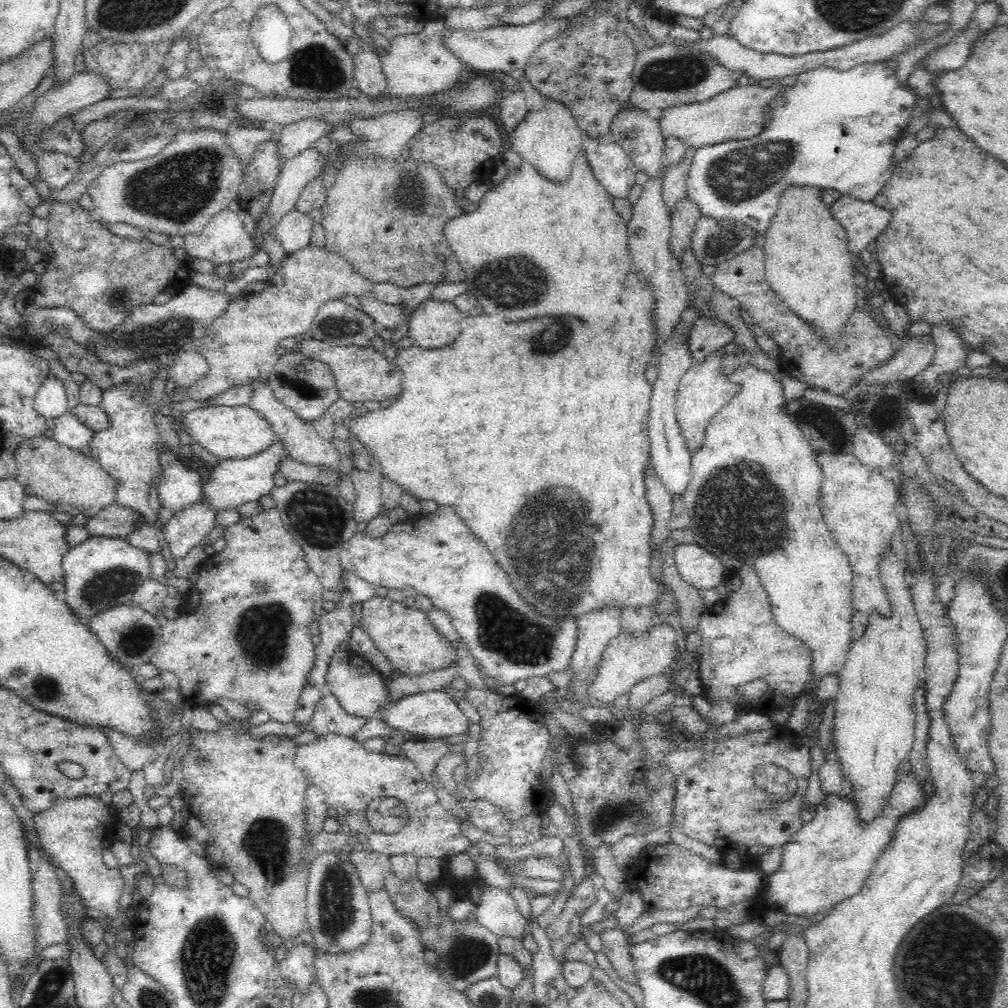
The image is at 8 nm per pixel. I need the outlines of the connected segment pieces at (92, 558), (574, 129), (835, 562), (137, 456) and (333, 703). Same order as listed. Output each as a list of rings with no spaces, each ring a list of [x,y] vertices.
[[[90,537],[84,542],[73,546],[61,560],[64,569],[64,603],[83,623],[88,624],[90,616],[96,616],[98,612],[104,612],[108,608],[114,608],[133,601],[136,590],[145,580],[150,579],[150,552],[132,546],[124,537]]]
[[[542,97],[545,106],[537,112],[529,111],[524,120],[510,132],[510,150],[517,152],[550,182],[566,182],[572,172],[571,165],[583,148],[582,131],[572,113],[561,102]]]
[[[743,360],[726,377],[740,385],[740,390],[707,424],[702,448],[691,453],[691,480],[682,496],[686,513],[690,515],[687,528],[694,535],[694,543],[721,560],[724,566],[754,566],[768,594],[773,620],[810,647],[811,673],[817,680],[828,674],[839,674],[852,641],[853,572],[822,517],[819,500],[823,472],[814,458],[816,450],[785,409],[782,375],[776,377]]]
[[[168,364],[160,366],[157,375],[149,382],[149,393],[145,401],[140,391],[137,393],[132,391],[134,388],[132,383],[122,383],[103,391],[102,400],[98,406],[108,415],[109,427],[95,431],[87,444],[90,448],[90,456],[118,483],[113,504],[119,504],[140,513],[146,518],[148,524],[154,524],[158,520],[158,514],[151,510],[148,500],[153,479],[163,472],[159,449],[156,446],[161,441],[161,436],[154,420],[154,412],[162,408],[166,378],[168,378]]]
[[[326,691],[317,702],[309,726],[318,737],[324,737],[331,733],[353,738],[365,723],[366,718],[352,716],[345,712],[337,698]]]

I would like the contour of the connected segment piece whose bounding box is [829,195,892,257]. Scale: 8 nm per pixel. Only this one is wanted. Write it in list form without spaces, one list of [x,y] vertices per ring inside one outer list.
[[[841,195],[829,205],[832,216],[847,232],[847,248],[856,257],[888,226],[892,214],[872,201]]]

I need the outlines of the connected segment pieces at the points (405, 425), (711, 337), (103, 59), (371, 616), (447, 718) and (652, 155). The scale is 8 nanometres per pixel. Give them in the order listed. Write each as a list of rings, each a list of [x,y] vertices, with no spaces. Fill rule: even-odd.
[[[630,270],[624,286],[624,308],[628,310],[626,320],[614,324],[612,330],[588,328],[586,324],[572,318],[540,318],[528,322],[504,322],[496,314],[465,316],[462,332],[454,342],[442,348],[420,348],[416,345],[399,349],[393,358],[401,370],[401,393],[387,408],[381,407],[370,412],[363,410],[360,415],[350,417],[345,425],[349,434],[357,438],[364,449],[376,456],[382,476],[394,481],[402,491],[408,491],[419,501],[431,500],[438,506],[452,506],[458,517],[468,525],[474,537],[481,538],[494,560],[508,574],[514,590],[531,604],[542,616],[552,618],[578,618],[586,612],[594,612],[604,606],[638,608],[654,603],[658,599],[658,583],[650,574],[649,540],[654,517],[646,500],[646,468],[651,463],[648,419],[651,386],[646,381],[644,370],[651,364],[657,346],[657,330],[653,325],[653,292],[641,283],[639,274]],[[550,330],[550,348],[546,350],[542,334]],[[558,570],[574,570],[572,576],[558,574]]]
[[[700,316],[687,332],[687,343],[693,362],[701,363],[715,350],[720,350],[734,338],[734,331],[717,318]]]
[[[186,30],[170,41],[153,43],[152,45],[126,45],[126,43],[100,41],[91,48],[83,49],[86,64],[85,70],[101,74],[103,78],[107,78],[110,88],[114,90],[118,90],[118,88],[142,88],[145,84],[153,82],[156,74],[163,69],[164,58],[170,51],[171,46],[178,42],[185,32]]]
[[[376,596],[362,604],[359,627],[370,636],[374,646],[390,661],[395,671],[404,674],[424,674],[438,668],[448,668],[455,660],[453,644],[444,638],[415,604],[392,602]]]
[[[433,690],[406,695],[392,703],[381,715],[381,719],[399,731],[404,731],[419,738],[442,739],[468,732],[468,717],[462,713],[454,698],[446,691]]]
[[[622,108],[610,124],[610,138],[620,145],[635,164],[648,178],[656,178],[662,168],[664,140],[657,114]]]

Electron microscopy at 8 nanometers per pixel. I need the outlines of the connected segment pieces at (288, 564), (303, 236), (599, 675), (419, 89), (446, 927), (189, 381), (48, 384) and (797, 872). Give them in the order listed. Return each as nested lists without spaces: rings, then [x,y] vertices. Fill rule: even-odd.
[[[276,508],[264,509],[258,516],[252,516],[252,518],[242,518],[236,524],[232,526],[228,525],[224,532],[223,539],[226,546],[224,550],[220,552],[214,552],[209,557],[206,557],[204,562],[200,564],[196,572],[196,579],[190,588],[189,592],[184,596],[181,605],[176,609],[178,616],[175,619],[168,619],[164,614],[157,617],[159,627],[162,631],[162,640],[158,648],[158,652],[150,658],[151,664],[156,666],[160,671],[167,670],[176,675],[179,680],[179,688],[181,696],[190,701],[195,706],[200,707],[199,710],[204,707],[209,710],[211,705],[217,704],[218,698],[227,698],[239,702],[240,704],[248,704],[253,702],[259,706],[261,711],[267,712],[271,720],[276,720],[280,724],[288,724],[293,722],[293,716],[301,695],[302,689],[307,681],[310,669],[312,668],[315,659],[315,647],[312,644],[308,626],[311,622],[317,620],[317,615],[314,613],[314,604],[316,600],[322,597],[323,587],[318,580],[316,574],[314,574],[306,562],[304,549],[298,544],[287,529],[284,527],[281,521],[280,512]],[[255,585],[266,585],[266,588],[259,592]]]
[[[294,208],[276,224],[272,233],[280,241],[286,255],[290,256],[310,245],[313,223],[310,213],[304,214]]]
[[[657,624],[647,631],[635,635],[620,633],[610,640],[604,648],[600,662],[597,664],[596,678],[591,681],[587,693],[592,698],[604,702],[604,706],[611,706],[614,700],[622,694],[629,694],[634,684],[648,676],[658,676],[673,663],[676,650],[676,631],[670,624]]]
[[[428,21],[419,34],[403,35],[392,39],[386,56],[379,55],[383,73],[387,78],[388,95],[394,97],[423,97],[456,87],[471,77],[472,71],[443,46],[445,22]]]
[[[390,870],[384,878],[384,890],[394,903],[396,911],[408,917],[419,928],[425,950],[432,950],[438,954],[439,959],[436,966],[443,982],[456,991],[464,993],[470,985],[495,977],[498,958],[502,954],[498,946],[499,938],[478,924],[475,917],[467,915],[460,923],[450,921],[447,911],[438,909],[433,888],[418,878],[400,880]]]
[[[192,347],[177,351],[172,363],[169,368],[169,376],[173,378],[176,388],[192,386],[208,372],[208,362]]]
[[[50,375],[36,393],[33,405],[36,412],[45,418],[46,421],[53,421],[68,411],[66,391],[64,385],[53,375]]]
[[[925,681],[920,682],[914,699],[915,739],[908,755],[912,766],[911,773],[894,784],[882,812],[868,824],[863,824],[857,817],[857,810],[850,795],[834,796],[827,793],[820,804],[811,808],[812,820],[804,822],[800,830],[782,846],[781,865],[773,875],[766,875],[766,885],[756,900],[757,912],[784,912],[809,919],[818,912],[828,912],[838,902],[858,894],[870,876],[876,859],[894,836],[897,820],[923,807],[927,794],[922,790],[922,782],[926,778],[930,779],[926,762],[930,715],[925,703],[925,684]]]

